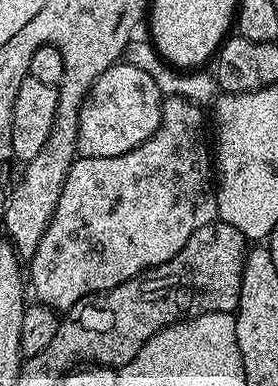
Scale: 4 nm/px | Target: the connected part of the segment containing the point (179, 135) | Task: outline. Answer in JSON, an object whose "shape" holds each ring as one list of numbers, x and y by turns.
{"shape":[[167,98,162,104,162,123,152,133,152,137,148,137,148,141,136,145,136,149,132,149,128,153,120,153,120,157,75,158,66,174,66,180,62,186,58,204,54,209,54,215,50,218,46,232,40,237,40,243,34,250,34,254,29,256,28,259,28,283,32,288,33,298,37,302,45,303,46,306,54,308,55,311,64,313,73,303,80,301,85,295,108,292,113,287,120,286,124,281,135,279,142,272,149,271,152,267,164,265,164,261,176,257,176,253,180,253,180,249,184,249,184,245,188,245,188,237,192,237,192,233,196,233,196,229,200,229,218,219,216,171,212,166,212,147,211,144,210,147,206,144,206,123,202,120,202,111,197,107,198,105,197,102,188,98]]}

